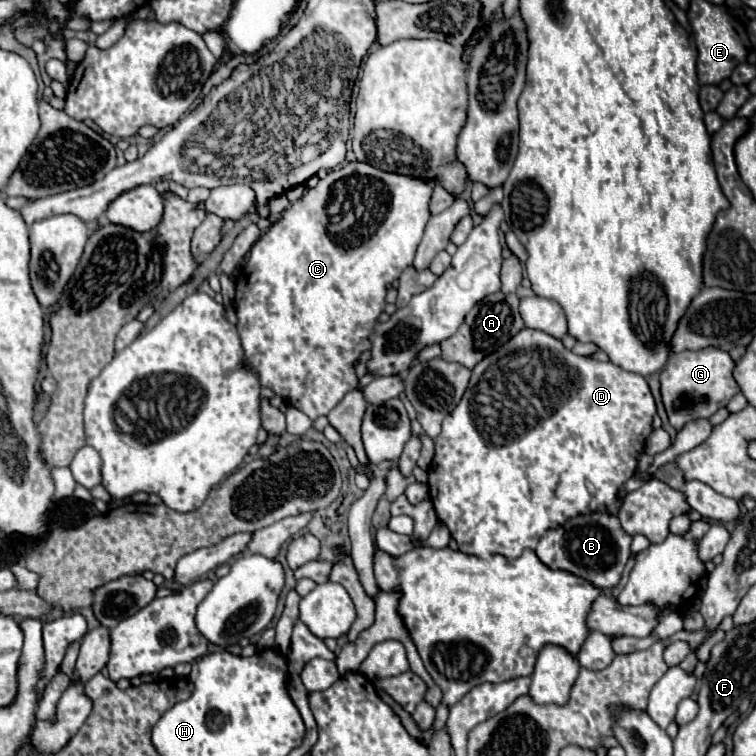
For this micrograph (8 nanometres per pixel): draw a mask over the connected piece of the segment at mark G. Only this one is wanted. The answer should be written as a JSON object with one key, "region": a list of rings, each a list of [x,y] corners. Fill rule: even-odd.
{"region":[[[708,346],[702,350],[688,350],[688,352],[678,352],[670,356],[670,362],[666,364],[666,368],[660,372],[660,384],[662,384],[662,400],[664,400],[664,408],[668,414],[670,424],[680,430],[684,424],[692,422],[692,420],[700,420],[700,418],[710,418],[712,414],[716,414],[720,408],[724,408],[730,398],[734,394],[740,392],[740,386],[736,384],[732,370],[734,370],[734,360],[730,358],[728,352]],[[684,398],[684,402],[680,406],[678,400]]]}

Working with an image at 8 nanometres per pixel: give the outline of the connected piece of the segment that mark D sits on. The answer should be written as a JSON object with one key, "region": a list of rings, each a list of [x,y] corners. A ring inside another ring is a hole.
{"region":[[[524,328],[506,346],[502,346],[502,350],[494,352],[490,356],[490,360],[484,360],[482,364],[478,364],[472,370],[472,384],[468,386],[464,400],[442,422],[442,432],[436,438],[436,454],[428,468],[428,488],[430,488],[430,500],[434,504],[436,516],[440,522],[444,522],[448,526],[450,536],[458,542],[460,552],[474,554],[480,558],[492,556],[492,554],[502,554],[506,558],[518,558],[526,548],[534,550],[538,540],[548,530],[564,526],[574,516],[592,514],[592,512],[616,516],[622,506],[620,488],[624,482],[628,482],[636,474],[638,460],[644,454],[646,438],[652,434],[652,418],[654,416],[656,416],[656,404],[654,404],[652,392],[650,392],[644,376],[626,372],[626,370],[614,366],[612,362],[598,362],[598,360],[590,360],[586,356],[576,356],[570,350],[566,350],[558,338],[554,338],[546,332],[540,332],[540,330]],[[496,376],[498,376],[500,388],[496,386]],[[484,386],[488,388],[488,392],[476,394]]]}

